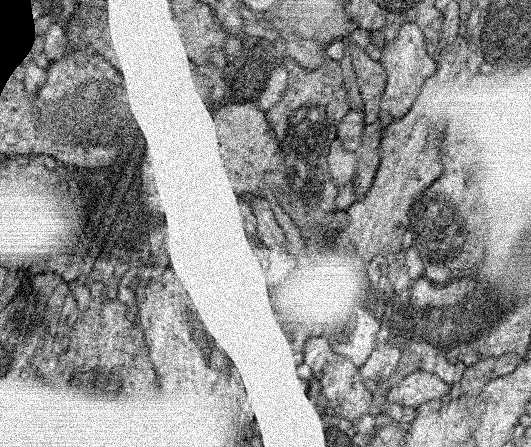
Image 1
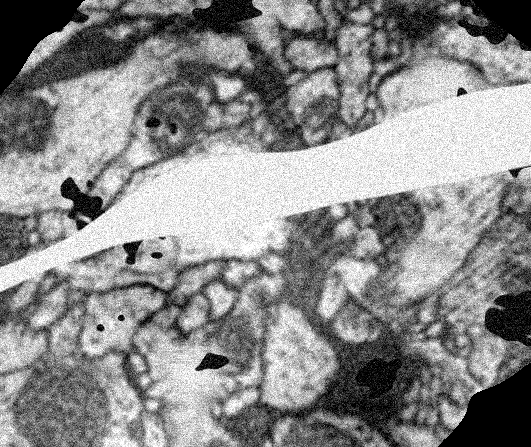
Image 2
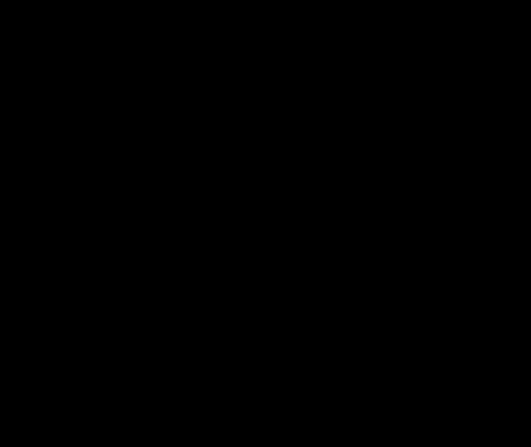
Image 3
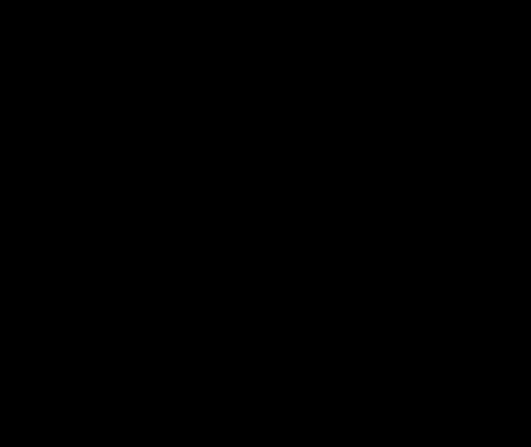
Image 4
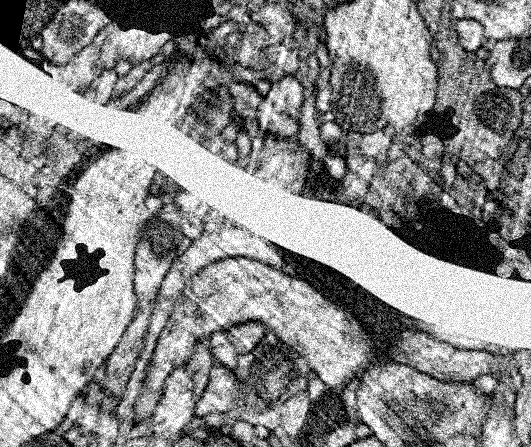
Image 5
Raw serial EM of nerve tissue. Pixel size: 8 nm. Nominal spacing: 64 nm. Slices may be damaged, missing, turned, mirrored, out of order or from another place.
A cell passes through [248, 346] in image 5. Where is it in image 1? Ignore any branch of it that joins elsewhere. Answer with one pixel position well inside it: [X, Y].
[342, 169]

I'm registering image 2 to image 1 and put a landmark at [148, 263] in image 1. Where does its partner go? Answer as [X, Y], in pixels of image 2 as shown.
[382, 325]

